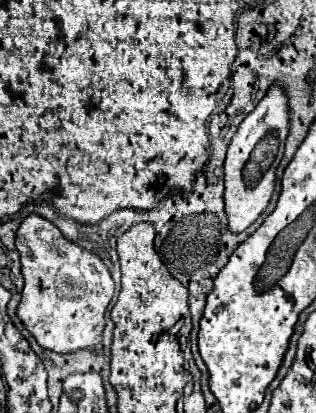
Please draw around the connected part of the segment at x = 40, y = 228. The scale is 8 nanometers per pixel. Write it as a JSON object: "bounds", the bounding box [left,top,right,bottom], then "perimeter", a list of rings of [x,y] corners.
{"bounds":[16,215,114,353],"perimeter":[[[28,215],[22,221],[16,233],[16,249],[20,251],[24,275],[24,291],[16,315],[30,331],[30,335],[34,335],[38,345],[56,353],[74,353],[78,349],[94,347],[96,343],[100,343],[104,329],[104,313],[114,295],[114,281],[102,259],[96,253],[90,253],[80,245],[68,241],[56,225],[52,225],[40,215]]]}

